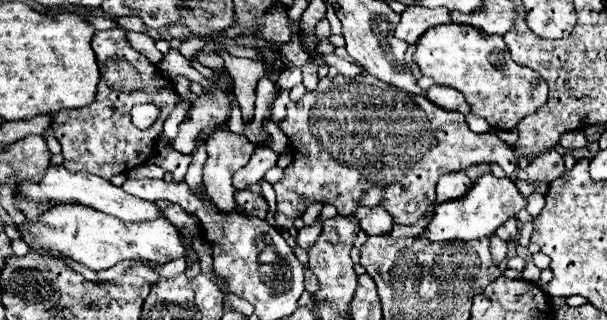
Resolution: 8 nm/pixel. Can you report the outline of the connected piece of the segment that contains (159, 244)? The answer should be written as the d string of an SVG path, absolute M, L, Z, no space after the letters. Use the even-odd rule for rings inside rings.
M56 206L38 222L18 226L22 232L22 240L38 252L46 252L54 258L68 256L94 272L116 266L124 260L150 260L158 264L166 264L170 260L184 256L184 246L178 240L178 230L166 220L158 218L152 222L120 222L110 214L92 210L88 206Z

